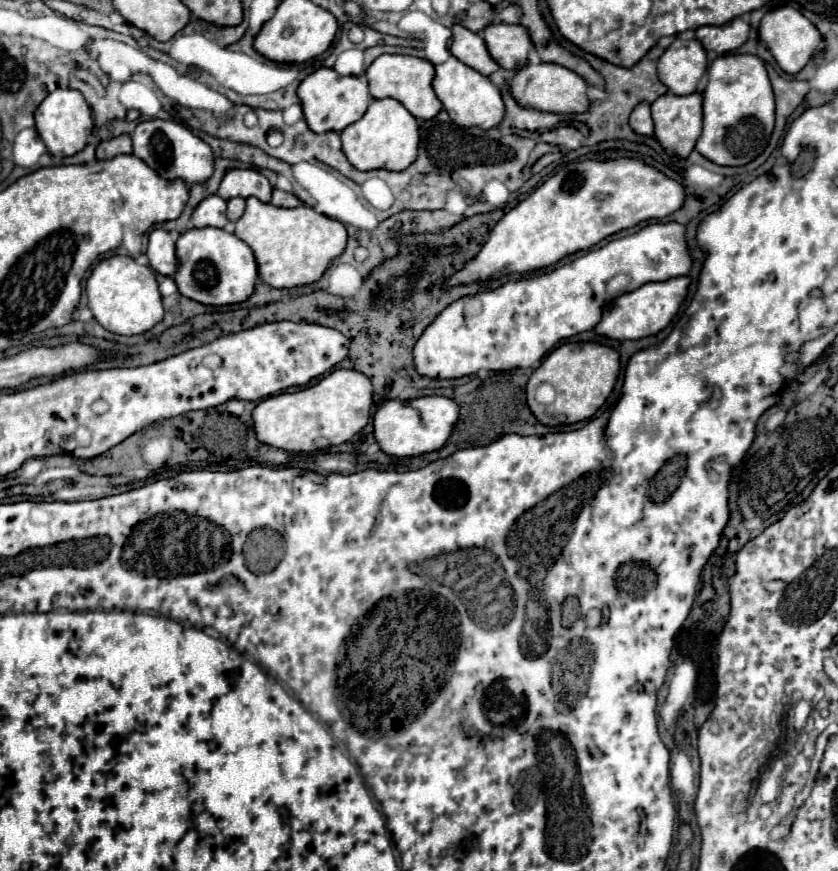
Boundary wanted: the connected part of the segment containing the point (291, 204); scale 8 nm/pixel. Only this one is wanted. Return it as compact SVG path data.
M274 190L274 192L272 192L272 200L270 200L270 204L280 206L280 208L296 208L296 206L300 206L302 202L300 202L294 194L290 194L290 192Z

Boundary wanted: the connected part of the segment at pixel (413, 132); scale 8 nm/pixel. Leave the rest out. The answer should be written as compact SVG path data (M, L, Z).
M382 98L372 100L366 114L346 126L342 132L342 152L346 154L348 162L358 170L406 170L418 156L418 144L420 144L420 130L416 118L394 98Z

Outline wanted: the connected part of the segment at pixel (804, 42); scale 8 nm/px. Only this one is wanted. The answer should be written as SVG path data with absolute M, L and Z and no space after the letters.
M780 6L776 10L766 12L766 16L760 22L758 34L760 34L760 40L766 42L768 50L772 52L772 56L778 62L778 66L786 74L800 72L808 64L808 60L814 56L814 52L818 50L818 46L822 42L822 36L818 32L818 28L792 6Z

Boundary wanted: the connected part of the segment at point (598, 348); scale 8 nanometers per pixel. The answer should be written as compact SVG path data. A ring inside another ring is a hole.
M566 342L556 350L552 350L530 376L526 384L528 408L536 416L536 420L544 426L560 426L588 420L610 396L618 372L620 372L620 356L616 350L596 342L578 342L578 344Z

